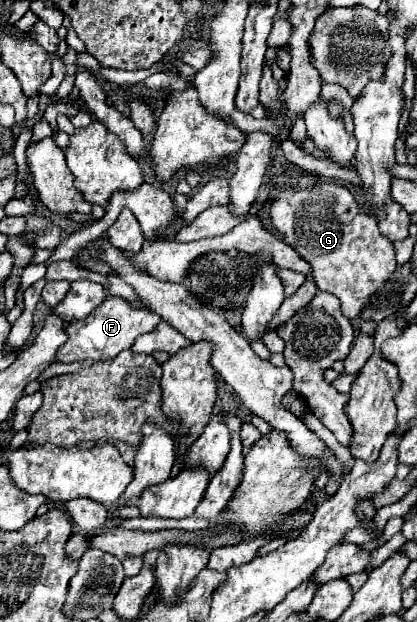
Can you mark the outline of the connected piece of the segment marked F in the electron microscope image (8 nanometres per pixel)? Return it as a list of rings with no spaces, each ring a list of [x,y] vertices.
[[[108,297],[104,305],[100,305],[92,315],[81,321],[72,322],[72,325],[66,329],[68,341],[58,349],[58,361],[60,363],[74,363],[82,359],[94,359],[102,361],[104,357],[114,357],[124,349],[130,349],[134,339],[142,333],[152,331],[160,323],[160,315],[130,305],[122,297]]]

